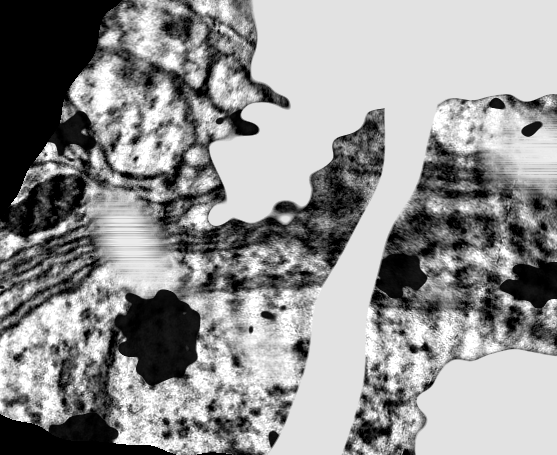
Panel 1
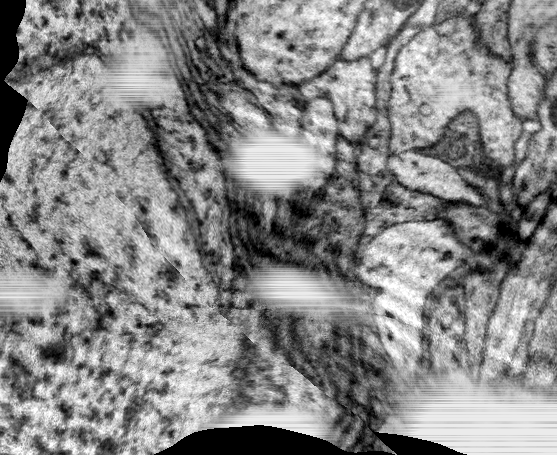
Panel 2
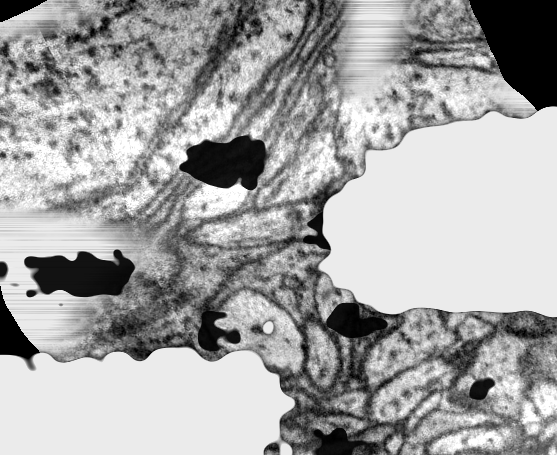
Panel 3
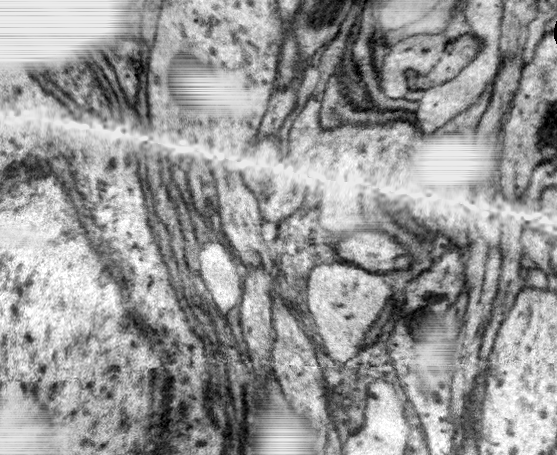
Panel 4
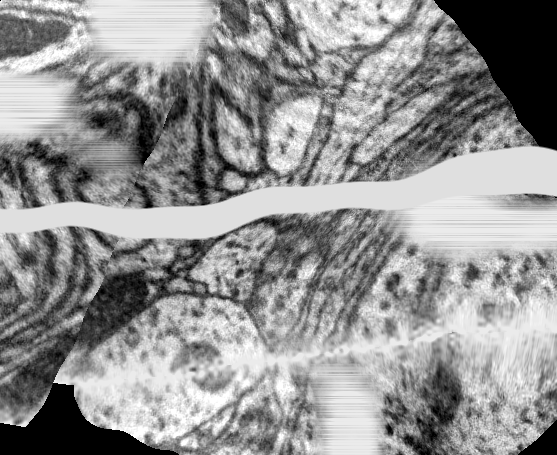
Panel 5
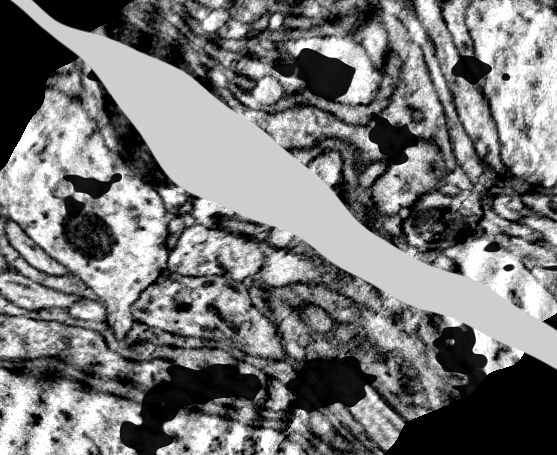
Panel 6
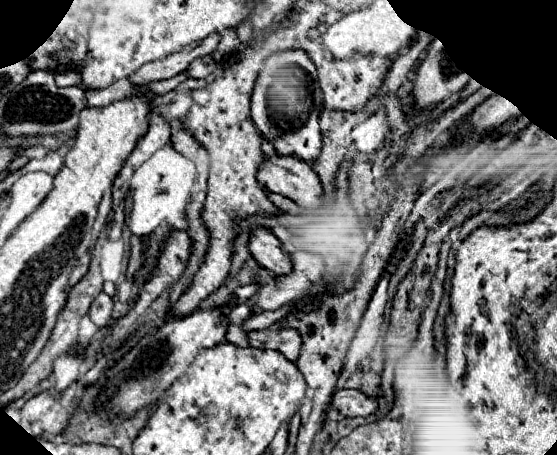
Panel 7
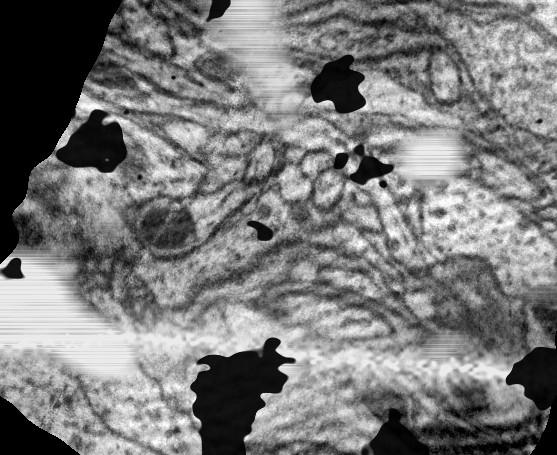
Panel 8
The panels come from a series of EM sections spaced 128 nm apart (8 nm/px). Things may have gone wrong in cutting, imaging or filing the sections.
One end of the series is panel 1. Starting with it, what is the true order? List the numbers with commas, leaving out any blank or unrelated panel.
1, 2, 3, 4, 5, 6, 7, 8

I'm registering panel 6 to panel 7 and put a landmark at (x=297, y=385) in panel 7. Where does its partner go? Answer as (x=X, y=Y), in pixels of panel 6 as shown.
(x=130, y=288)

